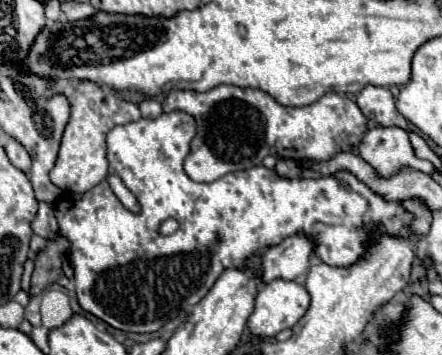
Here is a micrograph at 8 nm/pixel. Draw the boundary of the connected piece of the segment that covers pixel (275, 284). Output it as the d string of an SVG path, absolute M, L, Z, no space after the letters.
M272 280L256 296L254 312L248 318L250 332L256 336L276 336L284 328L292 328L308 310L310 294L298 282Z

